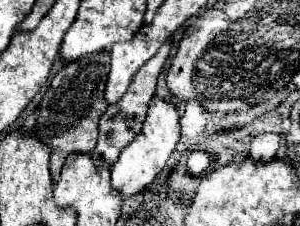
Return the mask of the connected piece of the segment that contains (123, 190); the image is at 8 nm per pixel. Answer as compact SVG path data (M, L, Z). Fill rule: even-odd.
M153 95L149 101L149 111L141 127L141 133L121 151L119 159L111 167L111 183L115 189L119 189L119 195L129 197L151 185L157 179L163 165L167 163L167 159L171 157L171 153L175 151L179 137L181 137L181 125L175 103L161 99L159 95Z

